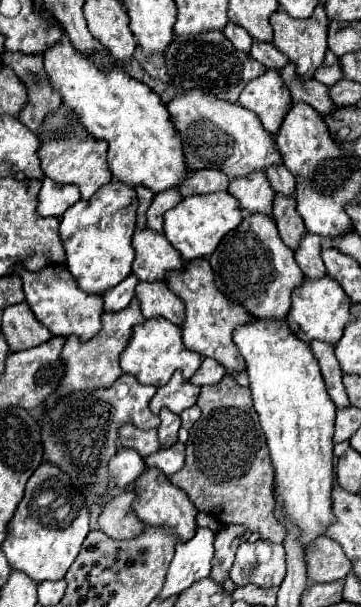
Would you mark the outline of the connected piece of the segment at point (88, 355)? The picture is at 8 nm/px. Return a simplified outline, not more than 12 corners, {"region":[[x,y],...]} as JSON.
{"region":[[139,298],[105,312],[91,340],[67,338],[59,396],[111,386],[133,326]]}

